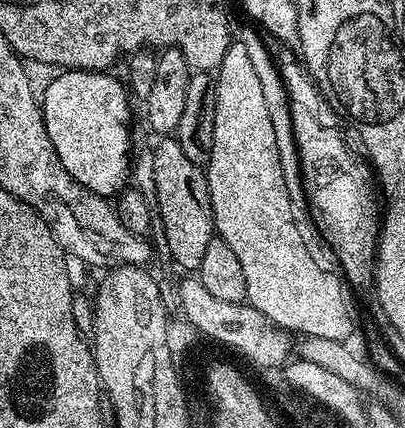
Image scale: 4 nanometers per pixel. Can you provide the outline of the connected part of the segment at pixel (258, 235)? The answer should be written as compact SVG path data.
M232 42L228 46L228 54L224 54L224 62L220 62L216 70L215 130L210 161L204 168L214 215L214 230L216 236L223 239L236 254L244 274L245 299L253 308L260 310L264 318L299 337L315 336L323 342L346 342L354 332L351 293L342 276L319 270L296 231L296 222L292 222L292 205L288 202L288 189L284 187L280 154L276 154L276 134L272 134L272 121L268 118L268 109L264 107L264 94L256 75L258 67L248 45Z

